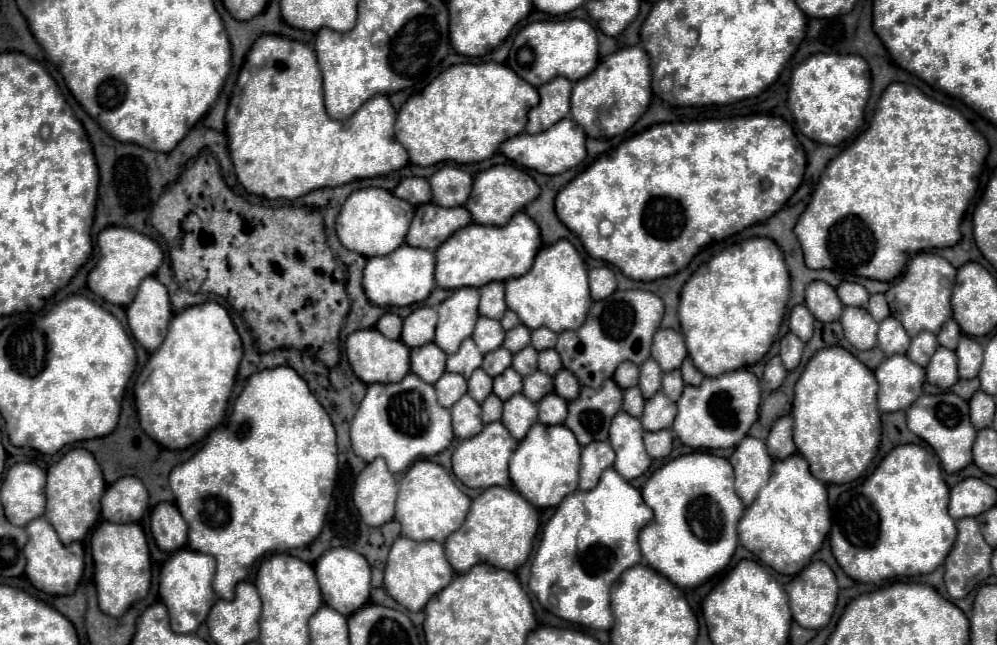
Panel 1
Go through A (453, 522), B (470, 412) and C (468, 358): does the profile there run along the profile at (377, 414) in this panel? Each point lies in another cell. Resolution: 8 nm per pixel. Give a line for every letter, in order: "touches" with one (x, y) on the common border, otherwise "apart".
A: touches (414, 462)
B: touches (451, 424)
C: apart

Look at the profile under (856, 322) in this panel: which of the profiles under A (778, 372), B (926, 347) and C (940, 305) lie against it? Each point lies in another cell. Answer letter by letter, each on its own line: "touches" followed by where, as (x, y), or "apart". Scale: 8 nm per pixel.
A: apart
B: apart
C: apart

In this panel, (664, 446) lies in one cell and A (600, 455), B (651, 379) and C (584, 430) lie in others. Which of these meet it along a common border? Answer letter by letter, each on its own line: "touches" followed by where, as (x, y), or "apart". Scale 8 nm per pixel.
A: apart
B: apart
C: apart

